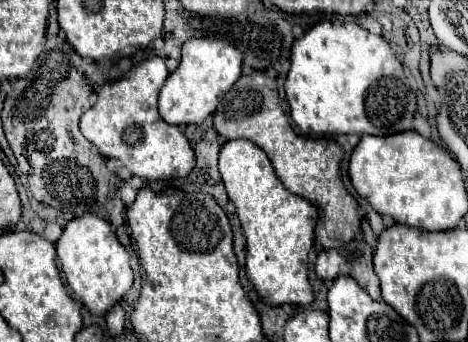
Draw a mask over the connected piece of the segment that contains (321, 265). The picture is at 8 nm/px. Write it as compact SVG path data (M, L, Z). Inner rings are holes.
M353 239L339 249L321 251L315 261L315 275L321 281L335 281L341 275L353 277L371 299L381 299L379 281L373 271L373 251L363 239Z

